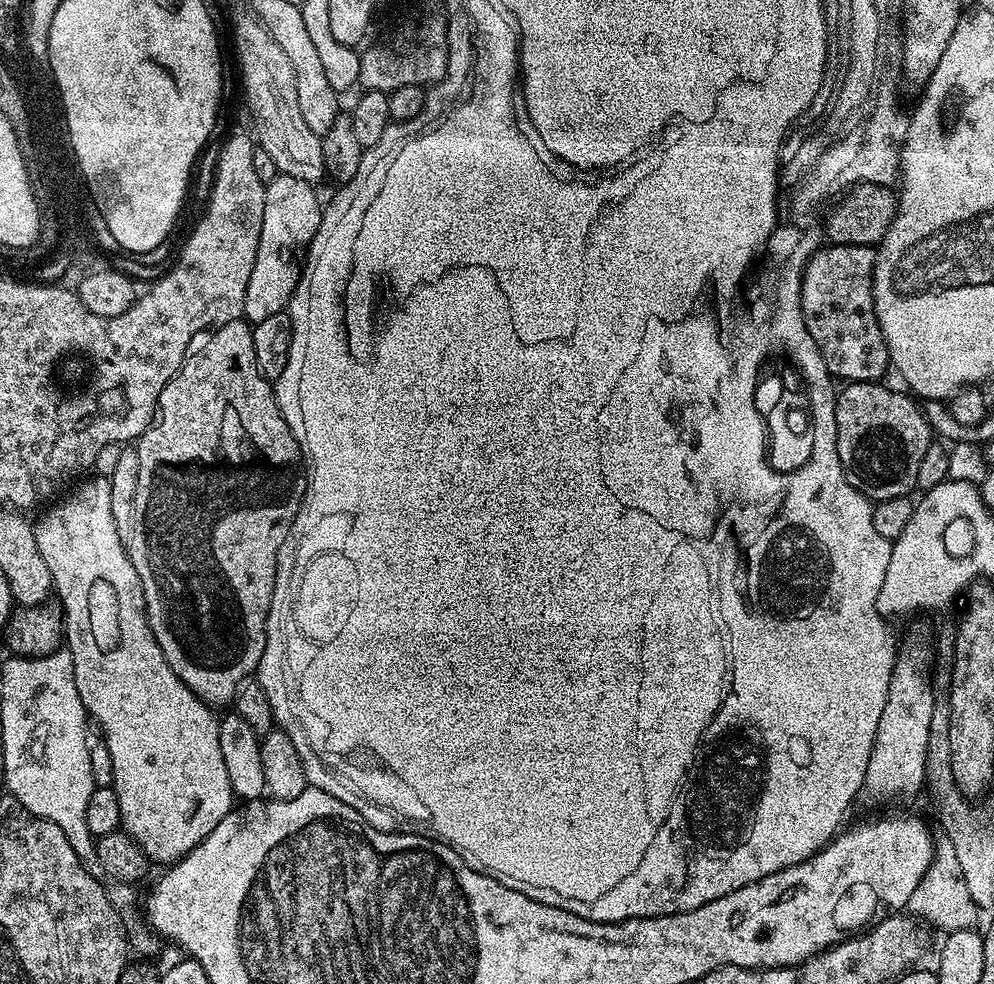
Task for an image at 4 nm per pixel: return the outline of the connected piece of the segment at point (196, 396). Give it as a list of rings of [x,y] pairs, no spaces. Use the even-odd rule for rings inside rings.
[[[241,318],[234,322],[226,322],[215,329],[208,338],[200,349],[197,347],[185,359],[184,365],[177,370],[174,378],[166,382],[152,423],[135,441],[134,447],[138,454],[138,486],[134,490],[134,518],[128,525],[126,547],[130,562],[134,570],[138,570],[138,578],[142,582],[144,612],[148,615],[150,630],[158,646],[162,646],[166,662],[170,662],[174,674],[178,674],[181,682],[200,700],[209,706],[217,706],[216,704],[231,705],[241,685],[259,669],[260,659],[266,650],[266,622],[270,598],[278,592],[276,559],[280,556],[280,547],[283,546],[288,531],[293,531],[300,514],[300,506],[304,502],[306,468],[302,463],[302,446],[294,438],[286,418],[276,405],[273,385],[260,373],[248,320]]]

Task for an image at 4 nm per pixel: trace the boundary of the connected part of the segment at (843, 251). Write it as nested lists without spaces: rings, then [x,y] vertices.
[[[829,243],[816,251],[804,267],[800,287],[800,310],[804,314],[806,330],[810,330],[810,338],[814,338],[814,346],[818,346],[828,372],[840,382],[854,384],[880,382],[885,379],[884,371],[889,371],[890,368],[888,347],[882,338],[882,330],[878,326],[872,297],[872,275],[875,265],[875,247]]]

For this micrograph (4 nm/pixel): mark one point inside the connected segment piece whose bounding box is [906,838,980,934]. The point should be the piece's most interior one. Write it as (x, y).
(942, 899)

